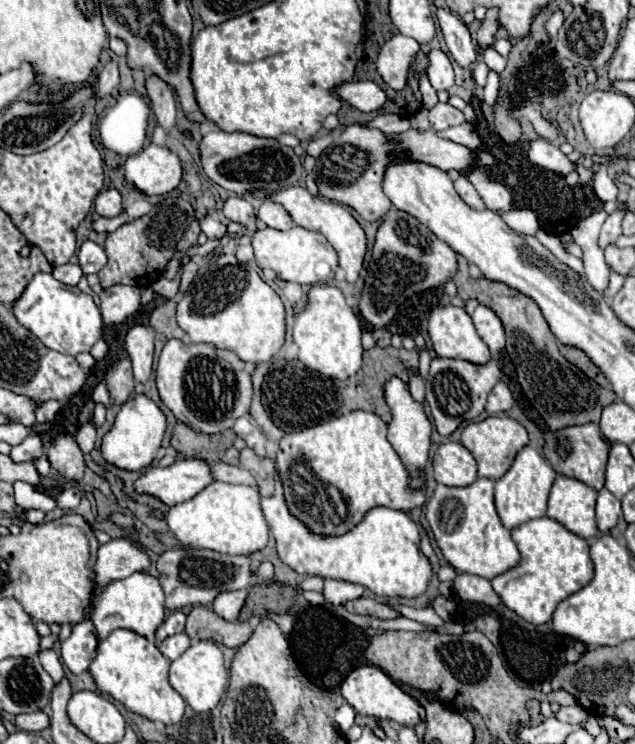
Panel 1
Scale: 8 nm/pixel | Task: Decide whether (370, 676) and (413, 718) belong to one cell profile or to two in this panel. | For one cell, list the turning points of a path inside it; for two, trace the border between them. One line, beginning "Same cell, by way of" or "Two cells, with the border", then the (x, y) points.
Same cell, by way of (387, 702)

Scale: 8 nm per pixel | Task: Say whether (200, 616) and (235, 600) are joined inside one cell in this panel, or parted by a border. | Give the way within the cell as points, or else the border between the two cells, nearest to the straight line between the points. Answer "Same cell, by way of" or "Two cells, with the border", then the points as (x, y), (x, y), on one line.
Two cells, with the border (210, 606), (218, 616), (221, 616), (228, 622), (240, 620)

